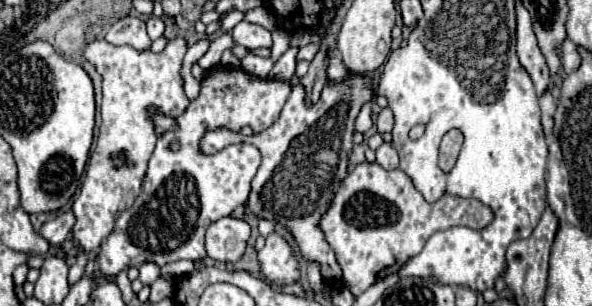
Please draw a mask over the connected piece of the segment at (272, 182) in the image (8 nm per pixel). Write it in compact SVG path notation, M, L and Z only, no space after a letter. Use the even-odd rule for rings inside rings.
M349 71L343 81L329 81L323 87L321 99L309 109L303 103L303 87L293 87L291 97L283 107L283 115L275 125L259 135L245 137L227 129L211 131L203 137L201 151L217 153L235 143L251 143L261 151L261 165L251 183L247 209L257 217L273 219L285 225L299 243L299 251L309 261L321 263L321 273L327 283L341 283L341 271L329 243L323 239L319 219L327 211L327 203L347 175L347 157L353 147L353 125L361 107L375 97L371 75Z

